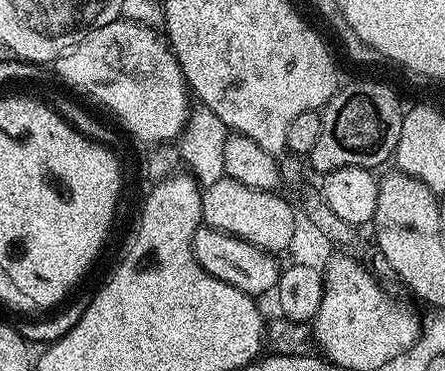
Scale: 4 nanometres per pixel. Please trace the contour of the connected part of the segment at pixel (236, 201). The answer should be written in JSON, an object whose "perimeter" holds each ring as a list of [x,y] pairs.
{"perimeter":[[[223,176],[218,182],[207,186],[202,194],[202,220],[209,228],[244,239],[268,254],[282,255],[292,243],[296,210],[278,196],[282,195],[256,191]]]}

